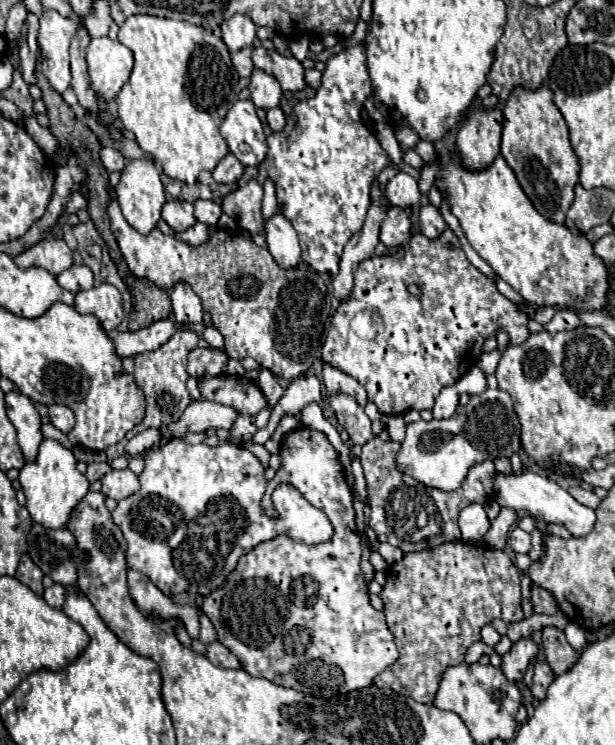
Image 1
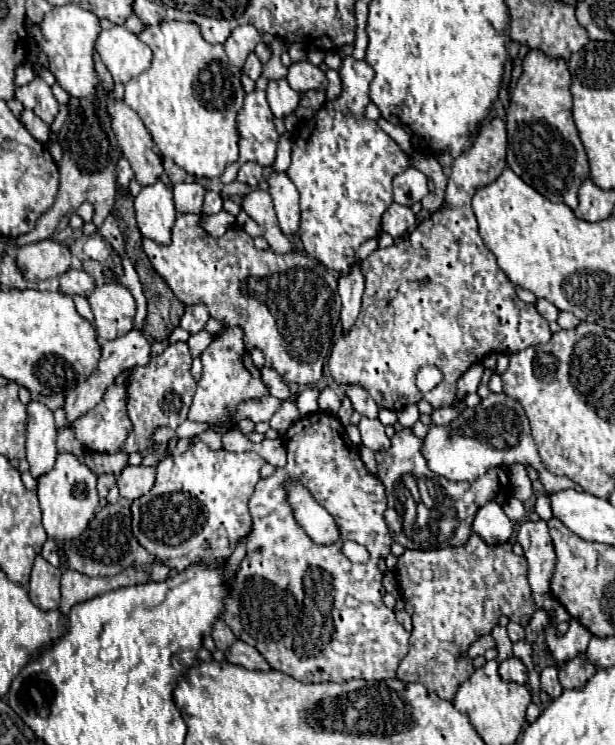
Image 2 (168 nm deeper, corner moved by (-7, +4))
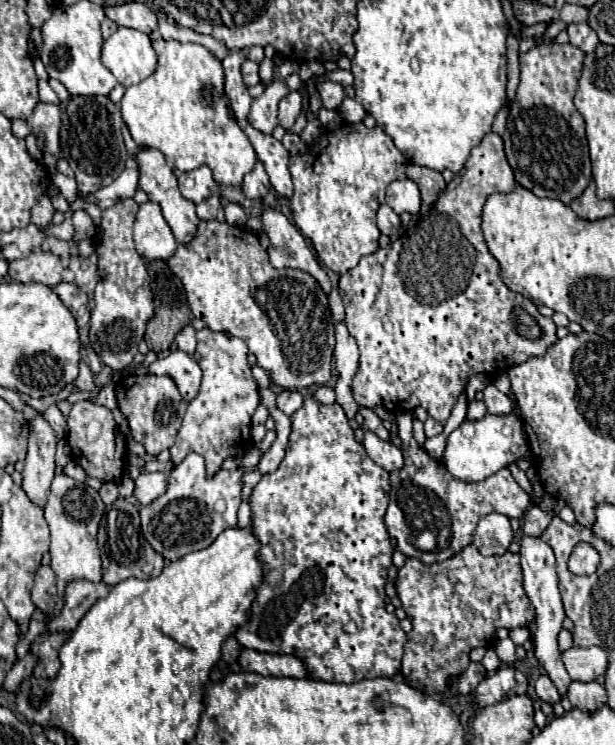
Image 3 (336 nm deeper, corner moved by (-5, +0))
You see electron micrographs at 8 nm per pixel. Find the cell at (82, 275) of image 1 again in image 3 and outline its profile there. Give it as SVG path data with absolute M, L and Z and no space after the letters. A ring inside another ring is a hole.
M59 283L53 287L53 291L65 303L65 307L71 309L71 313L79 321L79 327L85 329L87 327L87 295L73 283Z

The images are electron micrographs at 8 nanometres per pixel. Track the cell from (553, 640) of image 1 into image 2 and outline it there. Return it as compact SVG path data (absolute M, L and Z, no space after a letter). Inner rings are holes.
M581 651L573 659L565 661L563 665L557 665L557 671L559 671L559 681L563 689L577 689L577 687L583 687L585 681L595 675L597 667L587 659L585 651Z

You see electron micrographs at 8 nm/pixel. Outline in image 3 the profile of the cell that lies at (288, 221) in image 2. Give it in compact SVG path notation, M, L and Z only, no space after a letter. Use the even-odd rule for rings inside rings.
M249 123L243 127L243 133L249 137L249 143L253 145L259 161L265 165L265 171L271 179L271 185L275 191L289 199L293 195L291 175L289 175L289 151L277 141L273 135L265 135L259 129L253 129Z

